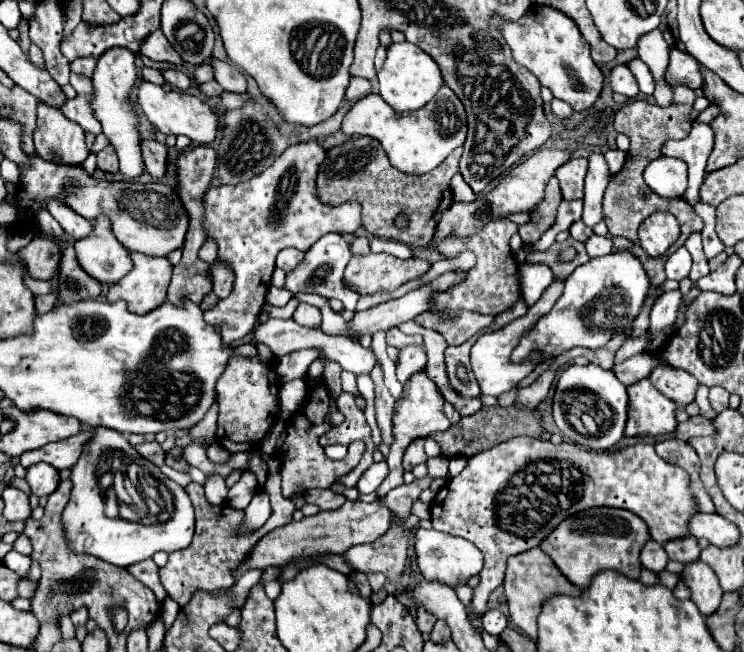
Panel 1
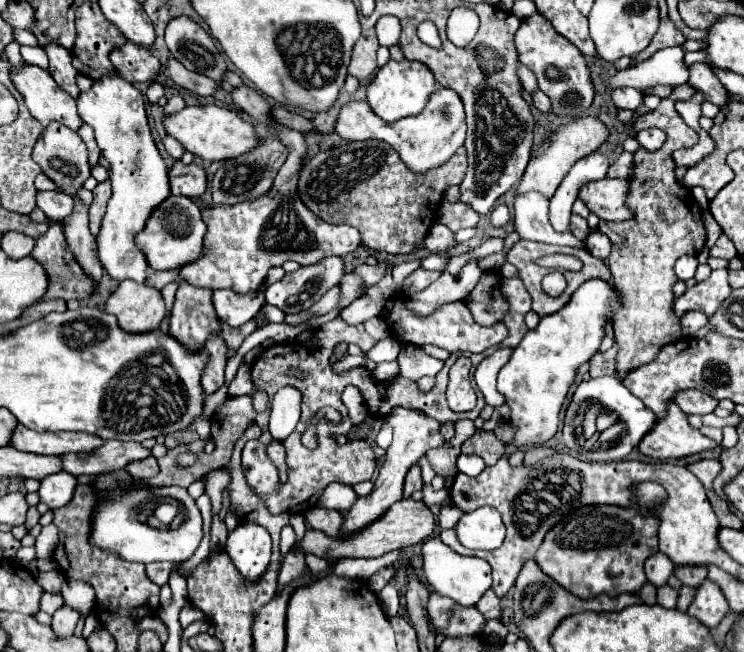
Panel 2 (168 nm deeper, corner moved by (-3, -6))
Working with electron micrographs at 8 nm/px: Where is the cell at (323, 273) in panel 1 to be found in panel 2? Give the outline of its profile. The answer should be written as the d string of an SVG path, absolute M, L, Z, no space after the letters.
M331 256L319 264L285 274L279 282L267 286L267 304L277 306L285 314L309 310L329 288L339 284L345 272L343 264L343 258Z

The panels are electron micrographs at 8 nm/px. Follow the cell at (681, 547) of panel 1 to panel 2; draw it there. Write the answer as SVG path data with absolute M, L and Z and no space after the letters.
M695 566L695 568L675 568L675 576L681 580L683 586L699 588L699 584L707 578L707 568L705 568L705 566Z

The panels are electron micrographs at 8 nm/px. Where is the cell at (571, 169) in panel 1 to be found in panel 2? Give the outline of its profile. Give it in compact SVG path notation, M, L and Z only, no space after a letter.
M597 180L581 188L579 198L585 200L587 208L601 220L629 220L633 214L627 206L629 182L627 180Z

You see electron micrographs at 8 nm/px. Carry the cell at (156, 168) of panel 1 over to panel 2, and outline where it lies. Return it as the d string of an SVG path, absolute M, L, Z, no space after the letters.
M181 160L175 162L175 166L169 170L169 180L171 180L171 192L189 196L189 198L199 198L203 196L207 188L207 176L203 166L199 164L181 164Z

